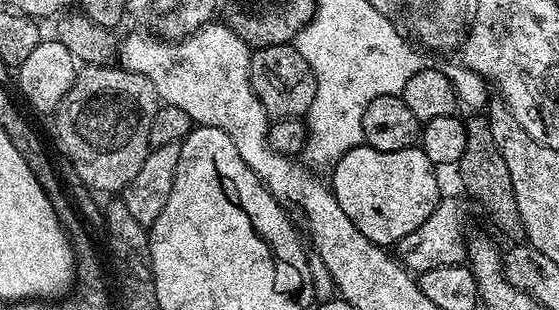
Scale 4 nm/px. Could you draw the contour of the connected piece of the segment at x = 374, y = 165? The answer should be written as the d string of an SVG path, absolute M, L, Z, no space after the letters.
M360 146L335 161L329 172L329 187L337 198L337 206L345 210L345 218L349 218L349 222L353 222L357 230L369 238L369 242L380 246L395 246L401 238L405 238L405 234L413 234L413 230L417 230L417 226L421 226L421 222L425 222L425 218L429 218L429 214L433 214L439 205L439 176L435 172L438 172L436 165L425 158L423 149L418 146L388 152Z

